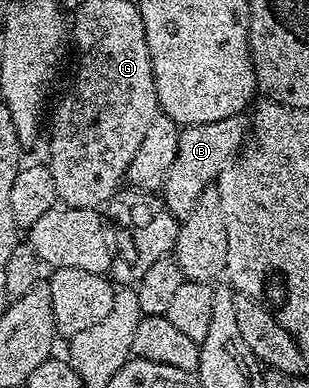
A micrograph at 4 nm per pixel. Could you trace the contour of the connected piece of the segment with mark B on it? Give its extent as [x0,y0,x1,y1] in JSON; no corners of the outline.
[163,113,250,220]

